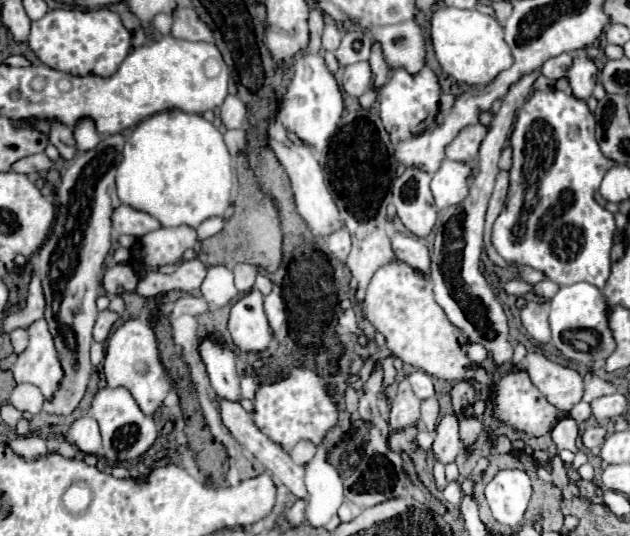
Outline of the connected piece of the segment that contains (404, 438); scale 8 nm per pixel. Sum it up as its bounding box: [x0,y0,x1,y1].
[390,428,416,452]

